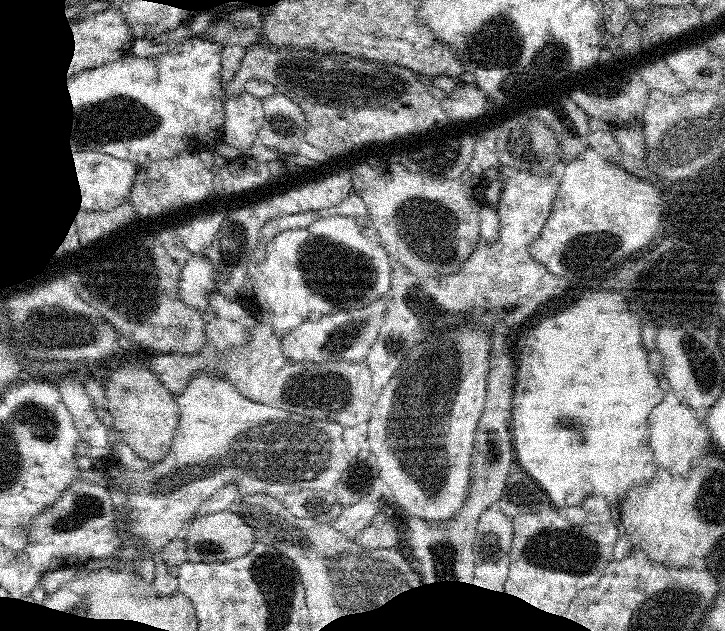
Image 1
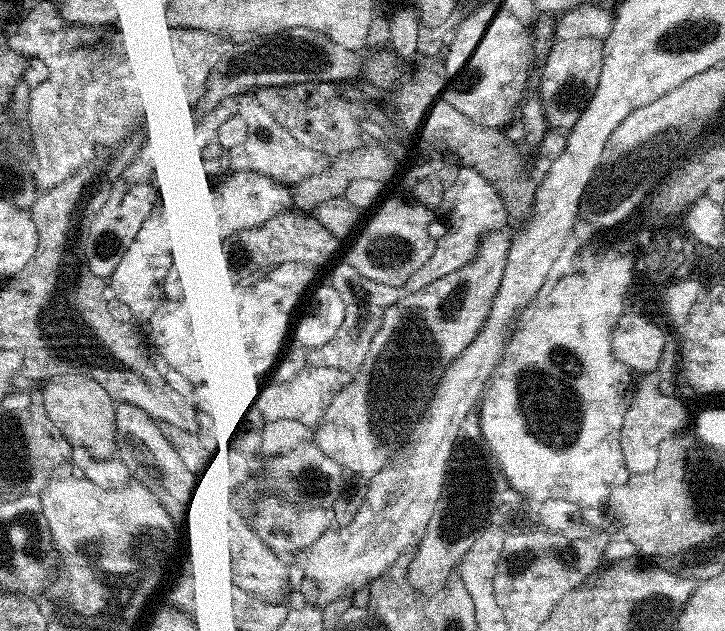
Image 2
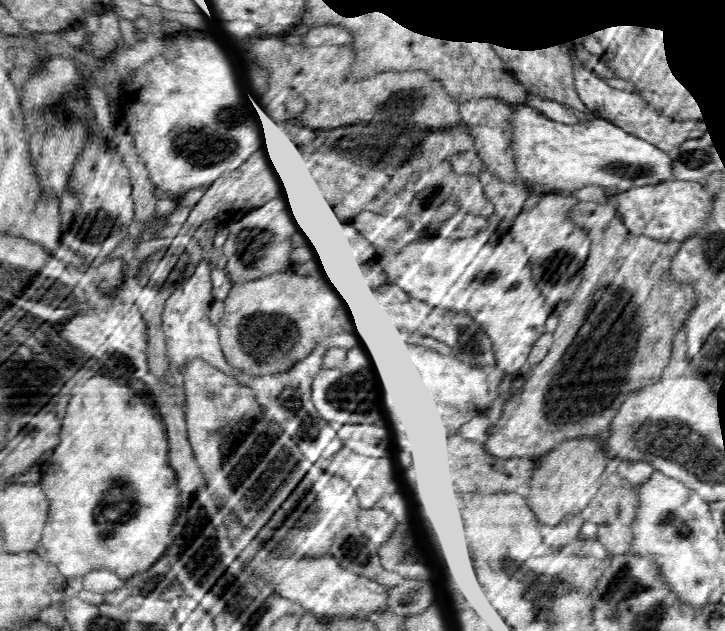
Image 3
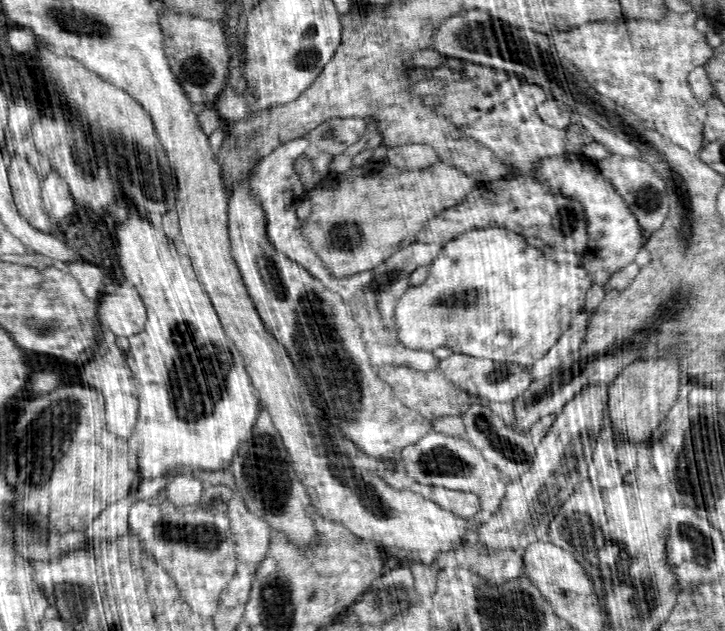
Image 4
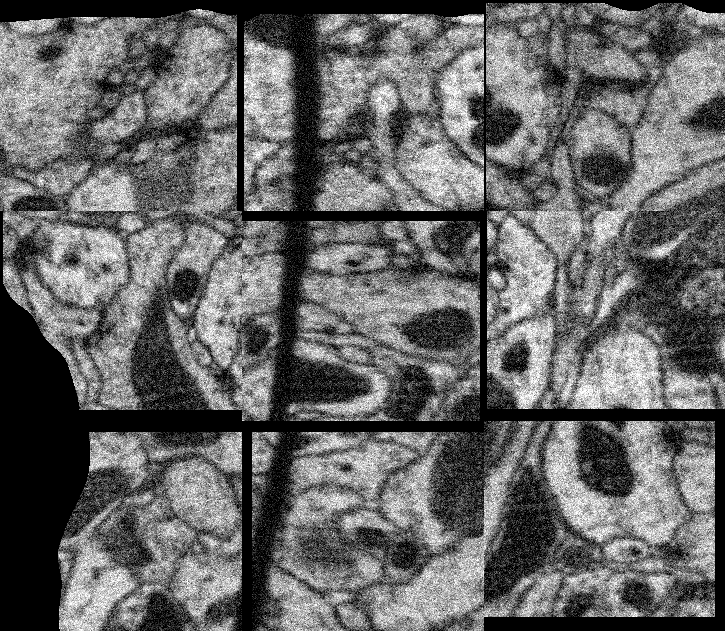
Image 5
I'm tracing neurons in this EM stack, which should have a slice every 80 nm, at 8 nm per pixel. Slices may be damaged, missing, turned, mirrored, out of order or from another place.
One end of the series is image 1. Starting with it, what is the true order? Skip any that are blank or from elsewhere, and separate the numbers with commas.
1, 3, 5, 2, 4

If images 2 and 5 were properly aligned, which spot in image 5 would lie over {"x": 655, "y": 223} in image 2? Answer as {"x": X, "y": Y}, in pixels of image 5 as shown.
{"x": 691, "y": 261}

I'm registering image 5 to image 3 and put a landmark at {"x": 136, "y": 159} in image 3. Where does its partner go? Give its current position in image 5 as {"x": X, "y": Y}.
{"x": 559, "y": 126}

